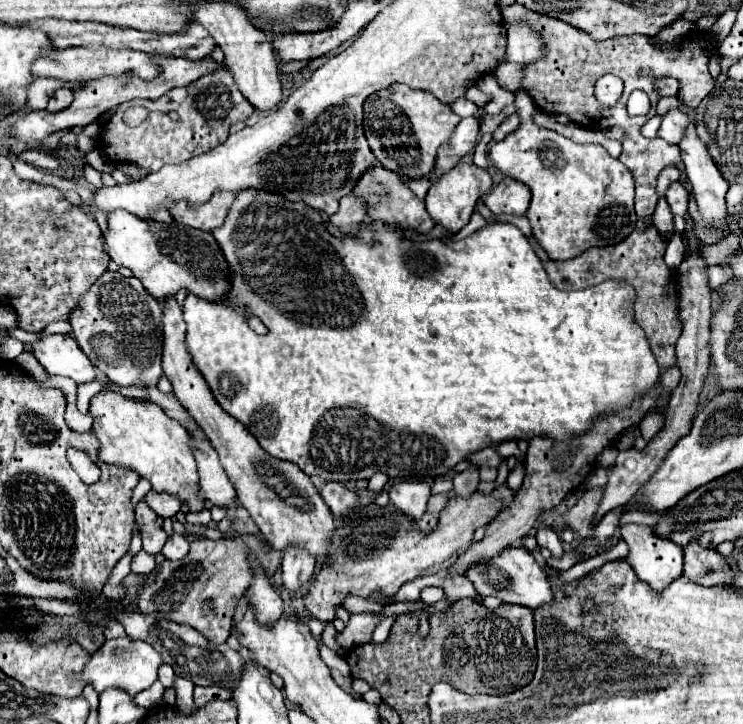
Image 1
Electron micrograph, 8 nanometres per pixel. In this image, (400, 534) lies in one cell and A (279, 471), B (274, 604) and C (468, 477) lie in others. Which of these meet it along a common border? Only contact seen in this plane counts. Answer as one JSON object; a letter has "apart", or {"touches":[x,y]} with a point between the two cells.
{"A":{"touches":[333,535]},"B":"apart","C":{"touches":[468,495]}}

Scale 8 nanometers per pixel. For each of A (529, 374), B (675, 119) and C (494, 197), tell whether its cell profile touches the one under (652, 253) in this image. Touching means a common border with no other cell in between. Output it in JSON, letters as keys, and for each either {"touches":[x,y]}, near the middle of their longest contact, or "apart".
{"A":{"touches":[632,307]},"B":"apart","C":"apart"}

